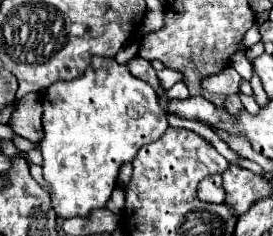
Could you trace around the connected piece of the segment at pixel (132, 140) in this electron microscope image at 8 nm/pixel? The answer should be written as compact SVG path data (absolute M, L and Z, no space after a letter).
M92 58L92 62L94 64L90 64L90 70L86 70L84 76L68 82L54 82L42 96L42 176L50 186L52 208L60 218L86 218L94 208L104 208L116 188L120 166L132 162L144 144L156 142L168 128L166 112L160 108L158 96L150 84L134 78L128 68L116 64L114 58Z

